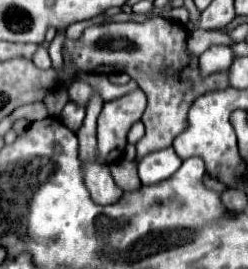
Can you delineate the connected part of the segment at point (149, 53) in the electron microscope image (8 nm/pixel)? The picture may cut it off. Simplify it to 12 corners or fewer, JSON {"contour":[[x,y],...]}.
{"contour":[[183,24],[89,26],[65,48],[79,70],[125,72],[147,94],[137,158],[169,148],[203,92]]}

